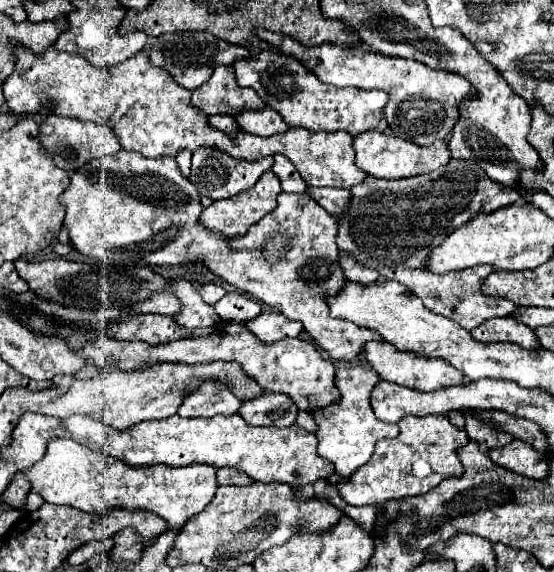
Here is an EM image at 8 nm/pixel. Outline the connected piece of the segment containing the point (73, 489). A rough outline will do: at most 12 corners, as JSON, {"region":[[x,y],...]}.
{"region":[[51,439],[25,471],[47,503],[153,511],[169,531],[205,509],[217,469],[133,467]]}

